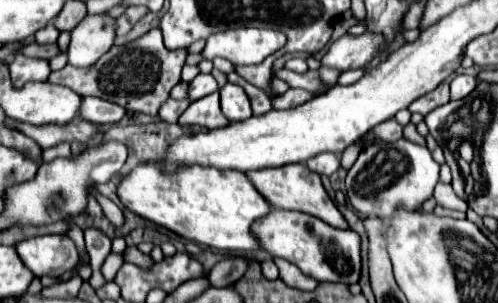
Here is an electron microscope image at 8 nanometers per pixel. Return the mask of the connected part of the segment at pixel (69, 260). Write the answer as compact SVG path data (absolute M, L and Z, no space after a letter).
M50 234L24 240L16 246L22 262L40 276L62 276L78 266L80 254L68 236Z

